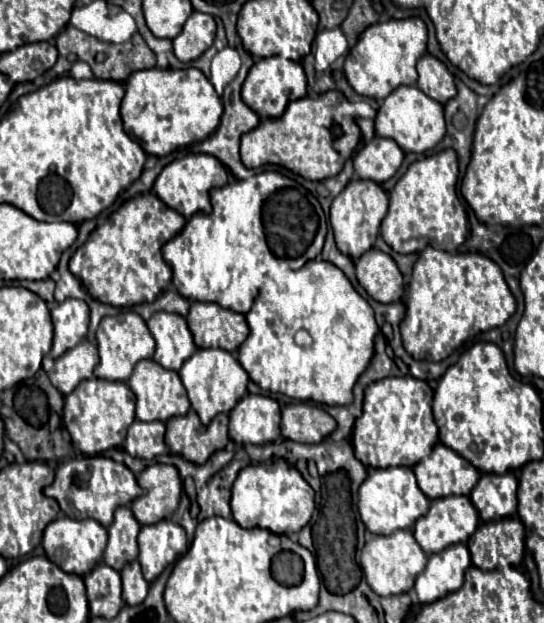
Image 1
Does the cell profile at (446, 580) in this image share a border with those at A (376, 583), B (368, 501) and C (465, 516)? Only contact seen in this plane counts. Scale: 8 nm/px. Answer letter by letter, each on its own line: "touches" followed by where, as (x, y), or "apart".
A: touches (421, 572)
B: apart
C: touches (446, 547)

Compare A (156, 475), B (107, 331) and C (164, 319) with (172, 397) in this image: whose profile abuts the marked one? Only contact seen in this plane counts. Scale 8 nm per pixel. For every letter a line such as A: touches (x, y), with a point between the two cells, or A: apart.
A: apart
B: touches (135, 364)
C: touches (163, 366)

